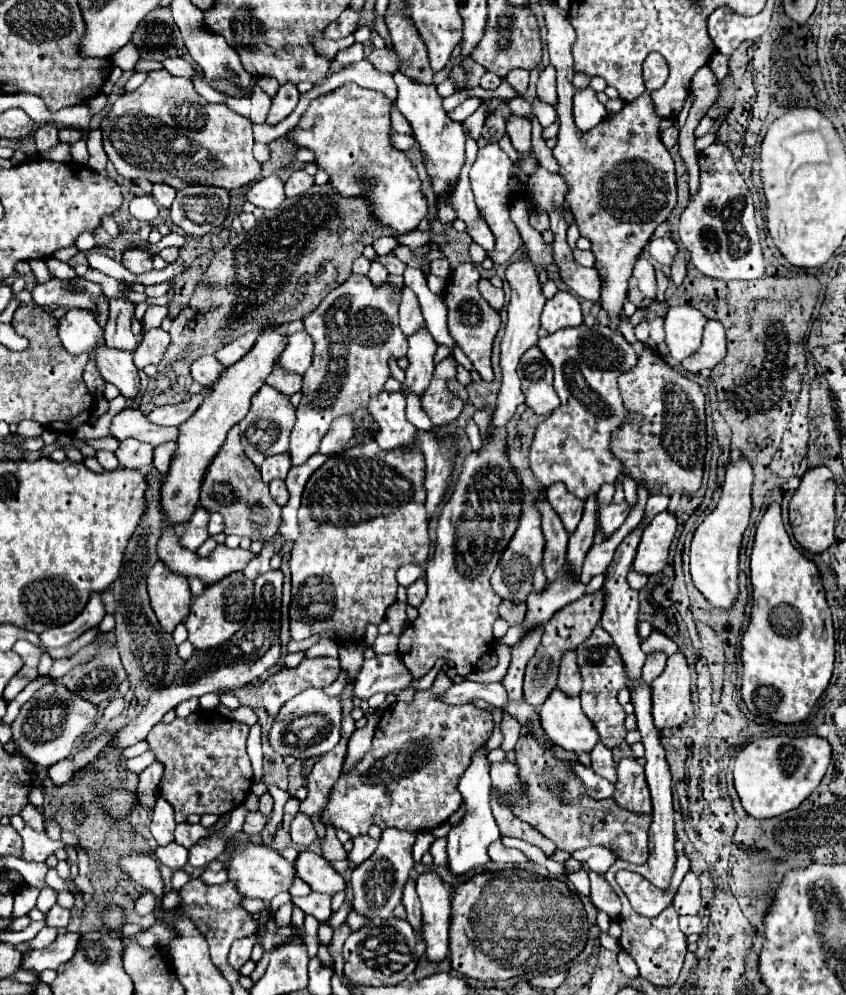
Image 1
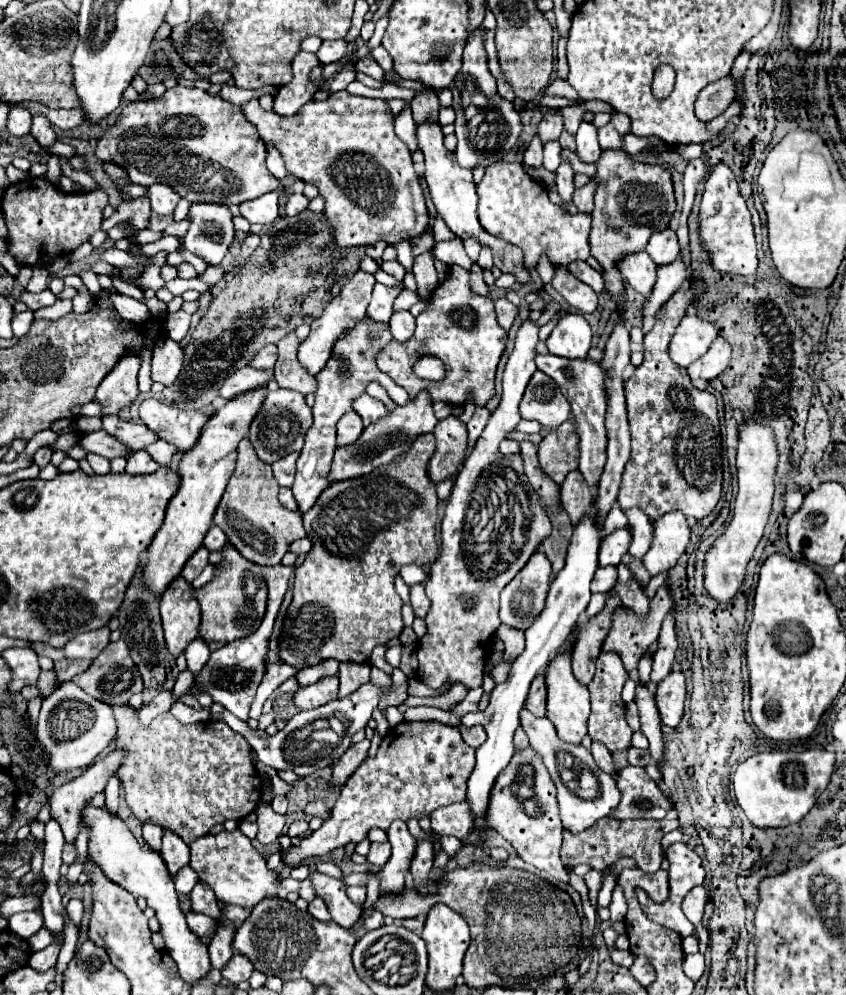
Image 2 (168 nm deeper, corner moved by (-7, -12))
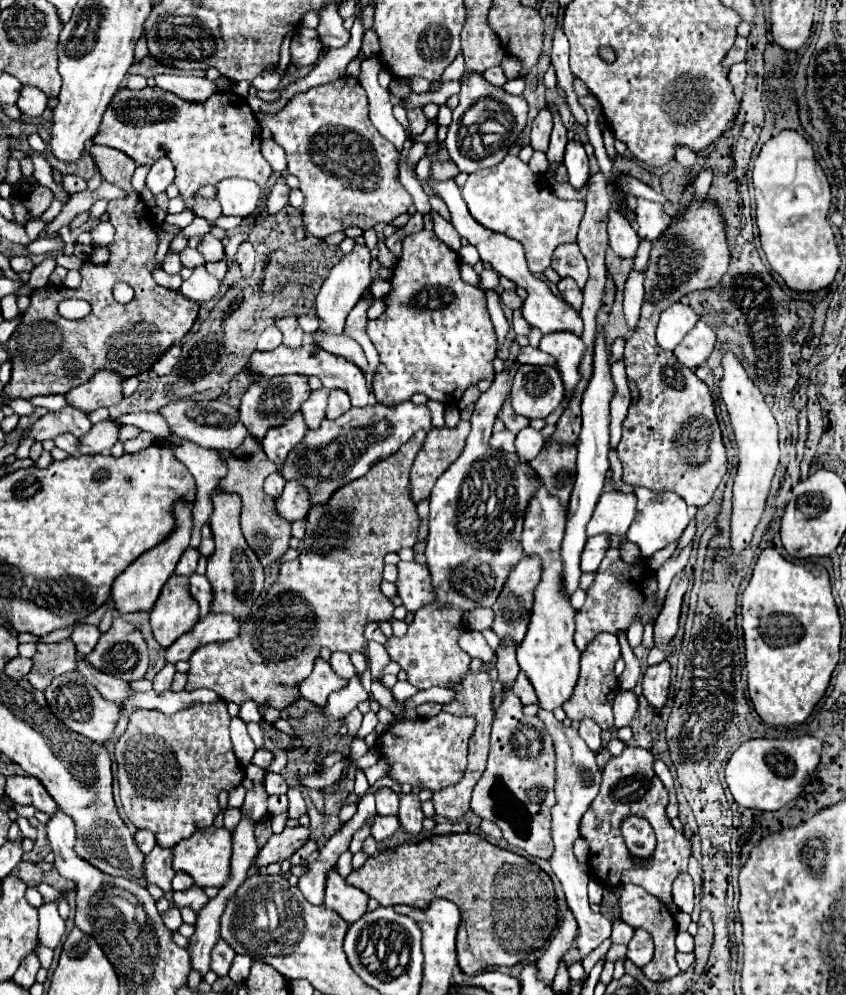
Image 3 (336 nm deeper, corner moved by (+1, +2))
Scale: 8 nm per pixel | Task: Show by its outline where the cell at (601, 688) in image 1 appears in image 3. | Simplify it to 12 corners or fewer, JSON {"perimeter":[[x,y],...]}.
{"perimeter":[[600,632],[582,652],[580,678],[562,706],[570,720],[614,728],[618,638]]}

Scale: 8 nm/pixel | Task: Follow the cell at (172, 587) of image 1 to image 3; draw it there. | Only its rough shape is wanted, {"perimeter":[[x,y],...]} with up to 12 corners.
{"perimeter":[[172,574],[150,626],[168,648],[198,622],[188,578]]}

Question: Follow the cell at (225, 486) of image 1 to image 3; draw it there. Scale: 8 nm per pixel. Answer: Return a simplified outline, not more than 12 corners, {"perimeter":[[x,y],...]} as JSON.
{"perimeter":[[250,434],[220,450],[218,490],[240,494],[242,534],[268,566],[288,550],[290,522],[262,488],[276,466]]}

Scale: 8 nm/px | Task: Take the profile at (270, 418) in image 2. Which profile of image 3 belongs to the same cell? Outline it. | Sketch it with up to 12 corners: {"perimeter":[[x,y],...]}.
{"perimeter":[[306,376],[254,382],[240,420],[264,438],[308,400]]}

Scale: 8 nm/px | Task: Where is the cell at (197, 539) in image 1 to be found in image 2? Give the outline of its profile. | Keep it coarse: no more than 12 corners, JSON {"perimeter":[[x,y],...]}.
{"perimeter":[[204,546],[186,562],[182,578],[192,582],[208,564]]}

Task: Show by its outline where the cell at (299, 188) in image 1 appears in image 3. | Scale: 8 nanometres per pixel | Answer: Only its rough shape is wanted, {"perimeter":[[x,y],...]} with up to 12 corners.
{"perimeter":[[280,178],[268,194],[266,208],[276,214],[288,204],[290,188]]}

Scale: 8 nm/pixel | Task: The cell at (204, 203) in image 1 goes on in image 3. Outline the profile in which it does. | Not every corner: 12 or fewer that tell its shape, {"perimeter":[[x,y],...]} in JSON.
{"perimeter":[[210,232],[196,248],[206,262],[224,258],[224,246]]}

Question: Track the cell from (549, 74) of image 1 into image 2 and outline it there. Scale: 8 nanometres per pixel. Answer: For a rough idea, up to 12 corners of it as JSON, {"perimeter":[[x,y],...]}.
{"perimeter":[[544,114],[538,126],[542,144],[558,140],[562,118]]}

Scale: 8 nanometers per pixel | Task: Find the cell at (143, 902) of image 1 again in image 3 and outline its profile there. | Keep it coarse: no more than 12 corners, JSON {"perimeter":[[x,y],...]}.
{"perimeter":[[176,907],[162,912],[164,924],[178,930],[182,924],[180,910]]}

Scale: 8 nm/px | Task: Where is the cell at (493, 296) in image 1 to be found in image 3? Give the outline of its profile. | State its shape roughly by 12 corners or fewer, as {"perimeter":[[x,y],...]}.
{"perimeter":[[504,290],[500,302],[516,310],[522,308],[522,300],[514,290]]}

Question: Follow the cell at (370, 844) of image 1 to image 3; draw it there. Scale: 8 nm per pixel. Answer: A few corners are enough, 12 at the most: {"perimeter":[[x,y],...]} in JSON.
{"perimeter":[[374,818],[370,836],[382,842],[400,828],[398,818]]}

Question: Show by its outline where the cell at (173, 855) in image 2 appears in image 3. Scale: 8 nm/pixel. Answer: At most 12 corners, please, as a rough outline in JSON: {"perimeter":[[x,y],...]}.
{"perimeter":[[156,846],[144,860],[146,882],[172,890],[172,848]]}

